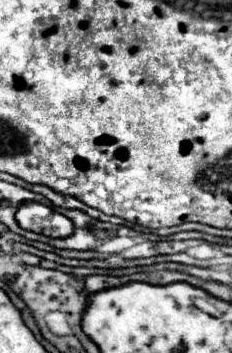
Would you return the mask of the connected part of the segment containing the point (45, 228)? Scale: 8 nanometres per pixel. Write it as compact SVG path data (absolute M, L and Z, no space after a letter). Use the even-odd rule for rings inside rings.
M41 203L21 205L17 211L17 223L27 231L43 233L49 237L67 237L73 233L73 223L69 223L69 219Z

